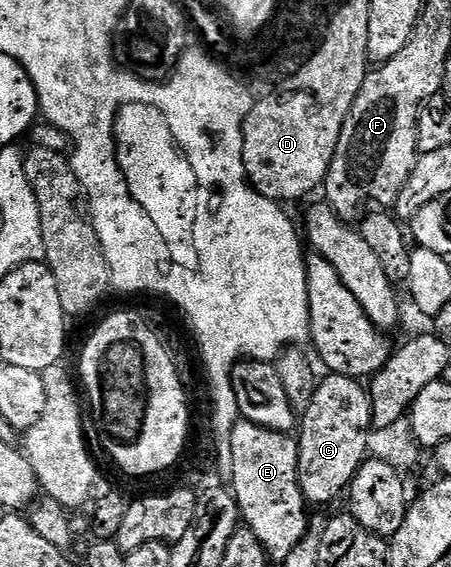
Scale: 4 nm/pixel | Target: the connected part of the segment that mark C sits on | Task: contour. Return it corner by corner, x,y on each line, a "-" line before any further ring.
331,373
327,378
324,376
313,395
313,403
309,403
297,425
299,486
308,506
327,505
339,496
340,500
348,492
351,481
368,456
367,433
371,432
371,394
365,388
364,382
340,373

